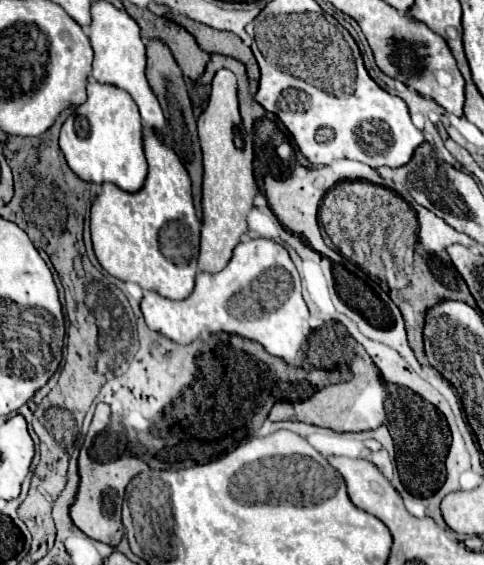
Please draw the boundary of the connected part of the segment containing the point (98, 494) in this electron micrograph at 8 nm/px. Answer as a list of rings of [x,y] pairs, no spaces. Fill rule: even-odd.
[[[86,440],[84,446],[80,448],[80,456],[78,456],[80,484],[78,484],[78,492],[74,496],[74,502],[70,504],[72,522],[86,536],[100,540],[104,544],[110,544],[110,546],[118,546],[118,542],[124,536],[122,520],[120,520],[120,506],[124,500],[124,488],[128,486],[128,482],[136,474],[146,472],[146,470],[150,470],[150,466],[136,456],[122,456],[122,458],[116,458],[116,460],[104,464],[92,456],[92,442]]]

